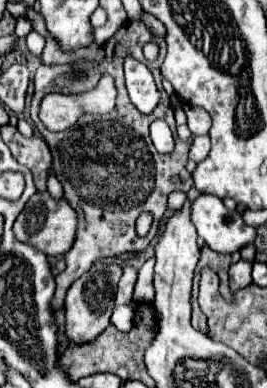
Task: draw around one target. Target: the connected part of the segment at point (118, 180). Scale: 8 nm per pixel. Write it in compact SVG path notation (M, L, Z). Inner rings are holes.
M126 21L106 41L106 45L104 45L106 61L100 65L100 71L97 71L98 69L93 63L81 63L78 71L82 73L82 77L76 77L68 87L56 87L56 83L54 83L54 79L64 72L63 65L40 65L36 75L34 75L34 89L36 91L34 91L34 97L30 103L30 119L36 125L38 135L42 135L42 139L50 147L52 157L54 157L54 173L56 173L58 181L62 183L64 197L68 199L68 203L72 205L72 209L78 215L76 241L74 241L72 249L66 253L66 269L56 275L56 291L54 291L54 297L50 301L52 313L58 313L62 309L62 303L64 303L64 297L66 297L66 291L70 289L70 285L78 277L82 277L92 267L92 263L96 259L112 257L112 255L124 253L124 251L146 249L154 241L154 237L158 235L160 221L162 221L162 215L166 211L168 195L172 191L188 193L188 189L194 185L192 175L186 171L190 143L184 143L176 137L176 149L168 155L162 155L154 149L150 135L148 135L148 127L154 119L168 121L170 129L176 133L174 109L170 105L168 93L162 89L162 77L160 77L160 65L164 61L166 43L160 39L158 41L158 47L160 47L158 59L148 61L142 53L142 47L150 41L154 41L154 37L146 29L144 23ZM128 55L132 55L138 61L142 61L144 65L148 65L148 69L154 73L154 79L156 79L156 85L160 91L160 103L156 105L156 109L150 115L140 113L132 105L132 101L126 93L122 63ZM104 73L110 73L114 77L116 89L118 89L116 109L112 113L108 113L108 115L82 115L74 127L70 127L68 131L60 131L60 133L48 131L42 125L42 121L38 119L38 107L40 107L40 101L46 93L56 91L56 89L66 91L66 93L88 91L98 83L98 79ZM142 211L150 211L154 215L154 223L152 223L148 237L138 239L136 231L134 231L134 221Z

